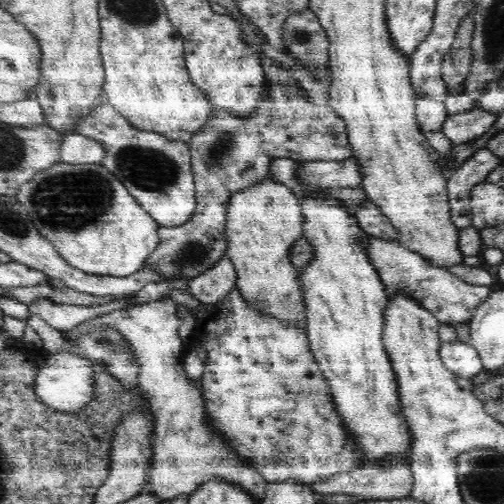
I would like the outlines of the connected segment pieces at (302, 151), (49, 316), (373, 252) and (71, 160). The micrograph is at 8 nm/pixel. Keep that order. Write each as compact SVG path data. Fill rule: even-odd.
M264 80L259 96L258 109L252 111L247 117L236 117L224 111L222 107L213 105L213 113L207 118L207 123L191 136L189 147L196 191L196 212L191 220L181 226L159 228L158 247L145 262L145 266L150 268L150 271L156 271L168 281L190 280L201 276L220 258L226 256L228 241L226 241L225 226L228 201L235 192L268 177L272 158L291 158L302 163L304 161L344 160L352 157L346 123L329 104L318 106L318 104L311 103L305 91L302 91L302 87L298 85L286 87L286 85L278 85L268 80Z
M36 300L34 304L28 304L28 309L31 314L35 314L45 320L52 328L64 331L72 330L78 324L96 318L96 316L110 314L114 310L120 309L121 306L122 304L116 300L110 302L110 304L91 307Z
M367 236L365 246L367 246L368 261L376 268L388 296L406 295L416 300L416 303L420 303L420 306L431 312L440 324L448 324L457 329L460 323L468 322L474 316L478 305L494 292L492 286L463 282L446 268L436 267L436 264L430 264L423 256L408 251L398 241Z
M72 133L64 135L60 145L60 161L68 164L102 163L105 150L95 140Z

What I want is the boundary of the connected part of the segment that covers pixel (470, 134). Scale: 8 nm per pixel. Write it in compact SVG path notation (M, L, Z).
M480 108L464 110L462 113L450 115L443 124L442 132L452 145L459 145L481 137L495 122L497 114L486 112Z

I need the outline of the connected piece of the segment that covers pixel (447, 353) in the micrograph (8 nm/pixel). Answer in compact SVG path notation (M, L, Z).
M444 342L439 351L442 364L461 379L469 380L484 370L478 352L468 343Z

